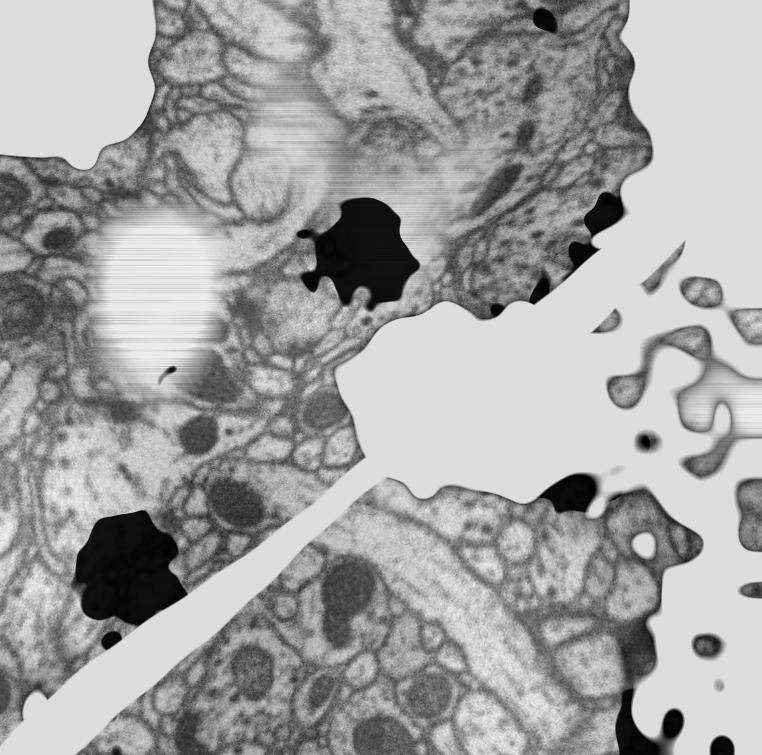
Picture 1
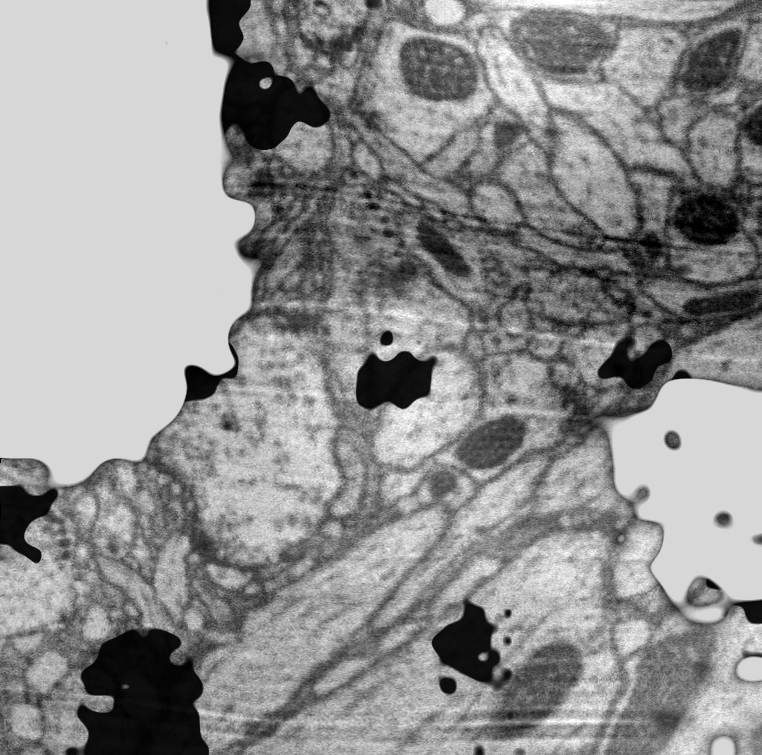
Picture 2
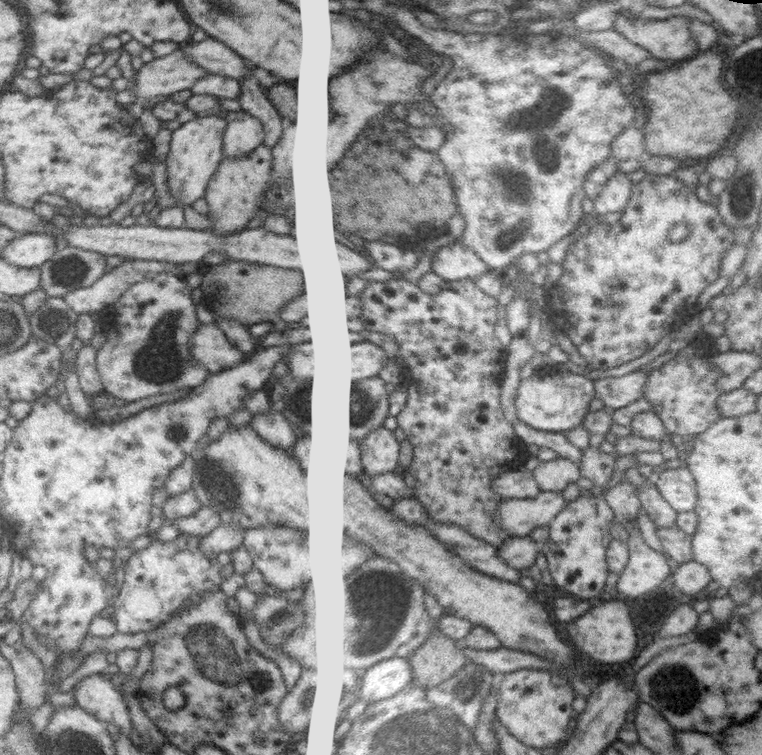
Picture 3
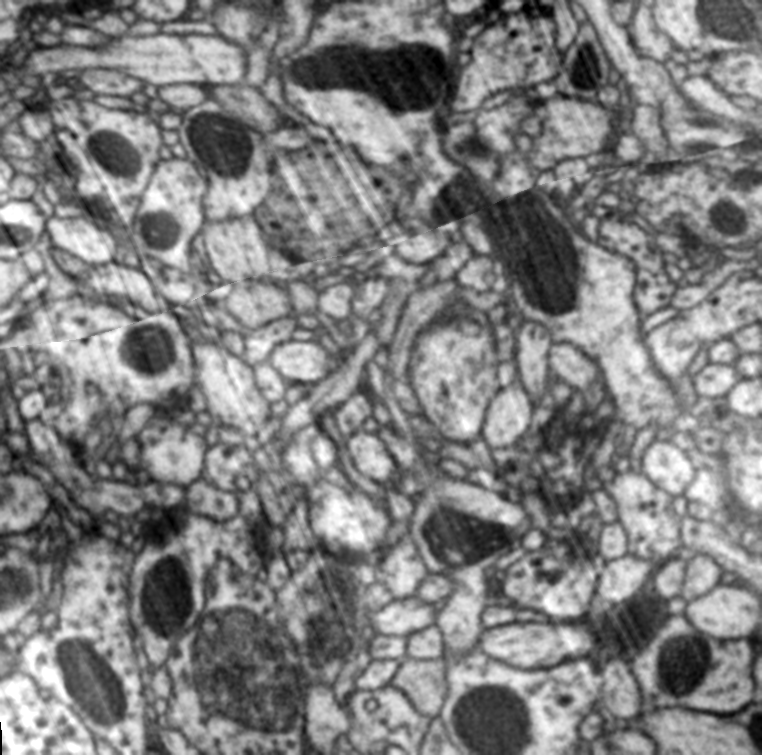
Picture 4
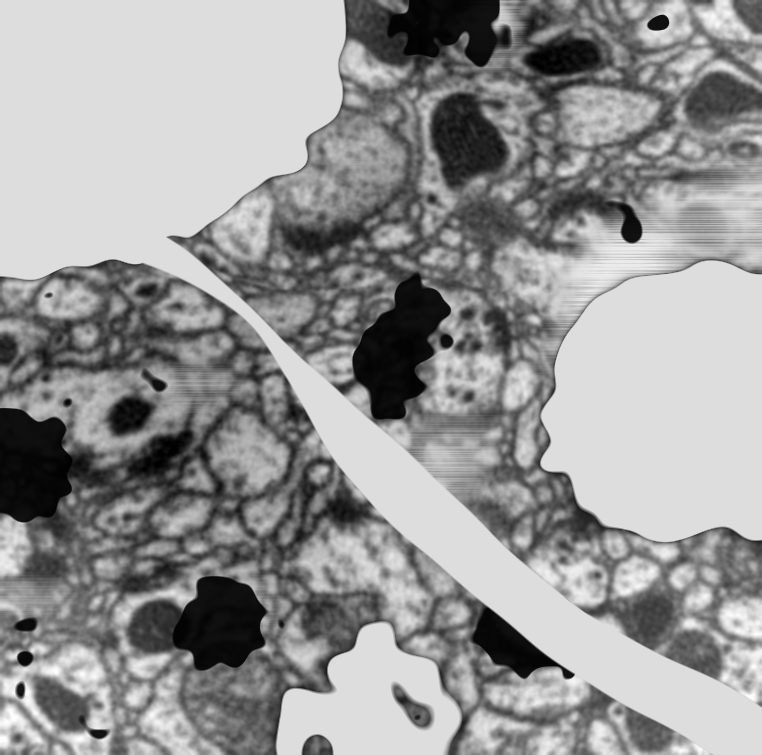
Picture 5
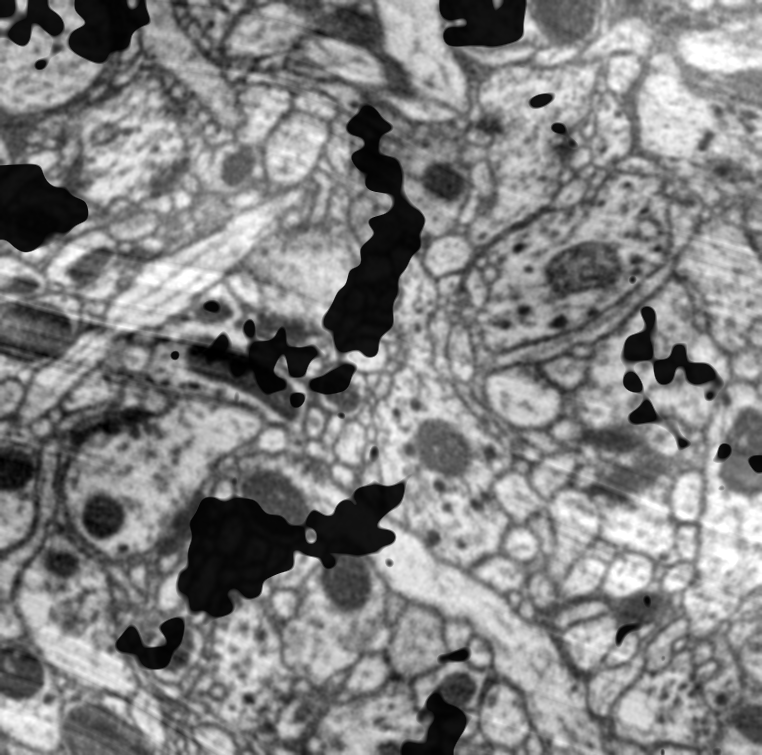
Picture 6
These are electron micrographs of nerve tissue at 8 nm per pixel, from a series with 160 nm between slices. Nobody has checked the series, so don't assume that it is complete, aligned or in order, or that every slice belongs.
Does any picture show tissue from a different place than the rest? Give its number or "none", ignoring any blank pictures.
2

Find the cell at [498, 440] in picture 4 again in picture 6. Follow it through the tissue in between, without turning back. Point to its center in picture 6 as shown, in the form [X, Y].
[518, 397]

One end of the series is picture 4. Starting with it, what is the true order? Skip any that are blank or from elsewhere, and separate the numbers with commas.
4, 5, 3, 1, 6

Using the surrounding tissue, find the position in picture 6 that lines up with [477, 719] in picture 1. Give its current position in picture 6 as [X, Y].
[496, 712]

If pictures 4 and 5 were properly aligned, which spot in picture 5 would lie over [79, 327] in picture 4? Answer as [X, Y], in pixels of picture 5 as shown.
[79, 400]

